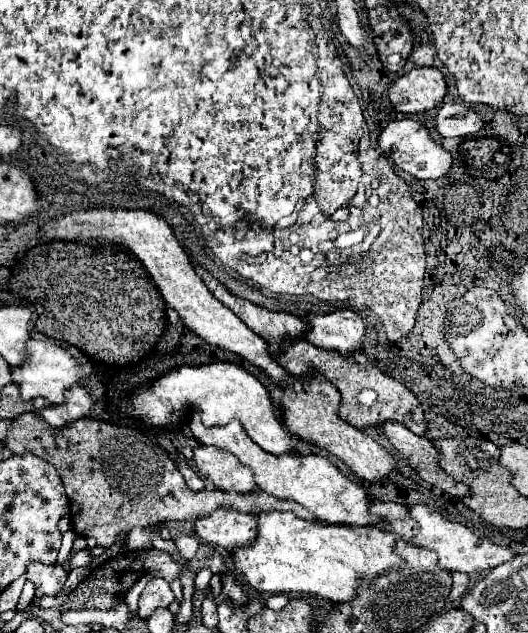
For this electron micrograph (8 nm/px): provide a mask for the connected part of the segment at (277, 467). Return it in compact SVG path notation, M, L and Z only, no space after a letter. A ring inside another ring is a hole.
M193 412L189 416L188 427L191 428L193 436L201 444L229 450L245 466L249 466L255 472L255 482L263 492L267 492L275 498L295 500L323 522L331 522L331 524L345 522L345 524L357 524L357 526L367 526L371 522L379 524L379 518L373 518L367 512L367 506L369 506L367 492L359 484L345 478L341 474L341 470L337 470L337 466L333 466L327 458L315 456L315 454L309 454L309 456L299 456L299 454L273 456L273 454L267 454L249 436L245 436L245 430L243 430L241 422L237 422L237 420L229 422L227 426L207 428L203 424L199 412Z

